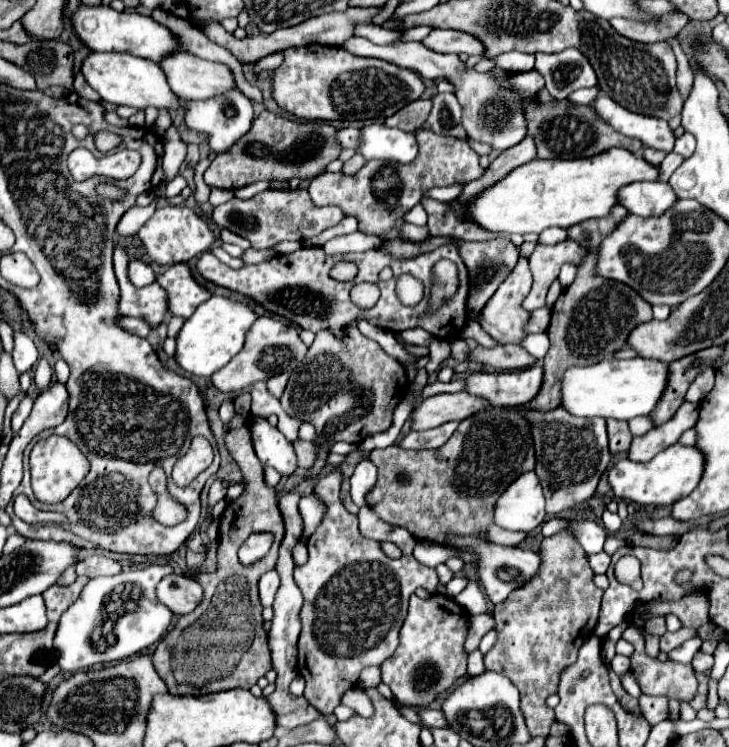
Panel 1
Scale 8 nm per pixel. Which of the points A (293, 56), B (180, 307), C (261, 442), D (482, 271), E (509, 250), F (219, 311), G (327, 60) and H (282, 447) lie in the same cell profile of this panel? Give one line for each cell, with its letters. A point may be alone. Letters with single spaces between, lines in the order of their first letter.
A G
B
C H
D E
F

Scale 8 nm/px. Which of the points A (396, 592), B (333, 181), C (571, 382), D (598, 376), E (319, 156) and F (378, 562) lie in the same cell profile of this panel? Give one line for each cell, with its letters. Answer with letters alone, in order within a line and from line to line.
A F
B
C D
E

